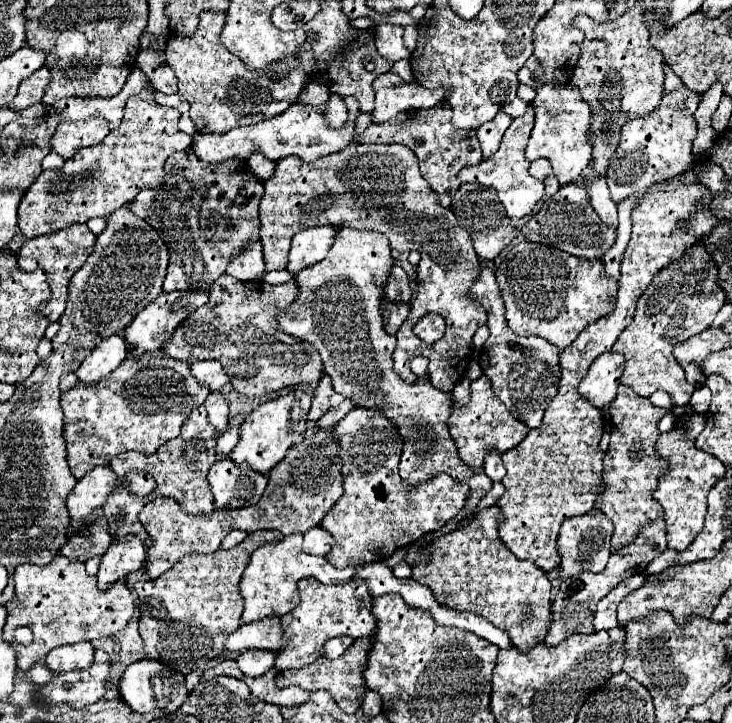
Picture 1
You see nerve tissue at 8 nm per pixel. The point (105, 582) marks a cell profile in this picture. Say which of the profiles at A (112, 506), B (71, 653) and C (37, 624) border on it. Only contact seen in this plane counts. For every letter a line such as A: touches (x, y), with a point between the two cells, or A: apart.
A: touches (134, 536)
B: apart
C: touches (109, 588)

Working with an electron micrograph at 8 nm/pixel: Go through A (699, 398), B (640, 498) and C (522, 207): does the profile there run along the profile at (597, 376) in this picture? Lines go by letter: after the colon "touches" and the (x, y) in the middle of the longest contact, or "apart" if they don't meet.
A: apart
B: touches (615, 397)
C: apart

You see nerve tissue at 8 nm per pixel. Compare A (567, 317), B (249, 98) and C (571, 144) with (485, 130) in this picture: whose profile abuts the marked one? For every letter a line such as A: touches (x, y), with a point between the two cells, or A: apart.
A: apart
B: apart
C: apart

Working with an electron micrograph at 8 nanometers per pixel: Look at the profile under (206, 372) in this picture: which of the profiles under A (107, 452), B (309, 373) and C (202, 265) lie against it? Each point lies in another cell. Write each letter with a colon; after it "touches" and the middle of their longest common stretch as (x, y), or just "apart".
A: touches (196, 379)
B: touches (218, 362)
C: apart

